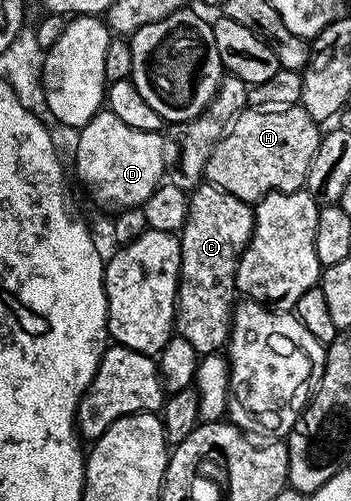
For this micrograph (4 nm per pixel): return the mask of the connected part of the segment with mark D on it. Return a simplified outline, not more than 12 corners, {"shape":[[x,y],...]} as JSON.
{"shape":[[102,110],[76,133],[101,208],[140,208],[166,175],[161,132]]}

